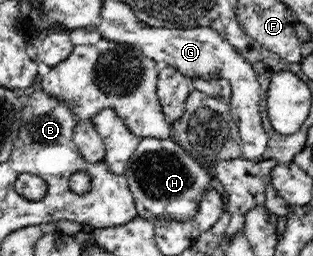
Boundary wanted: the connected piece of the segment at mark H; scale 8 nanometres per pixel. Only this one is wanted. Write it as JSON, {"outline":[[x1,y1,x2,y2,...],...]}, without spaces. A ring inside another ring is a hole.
{"outline":[[141,138,136,151,130,156,123,176,129,184,139,217,153,223,160,216,175,221,194,219,197,213,197,204,200,203,205,189,210,188,212,172,208,166,202,165,188,155,188,152,173,139]]}

